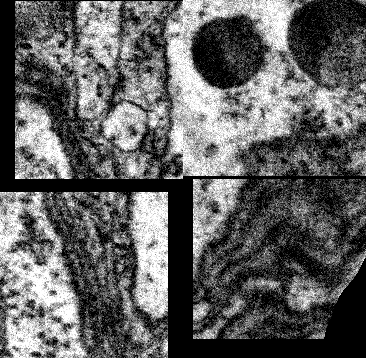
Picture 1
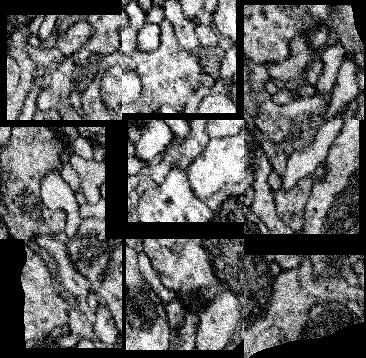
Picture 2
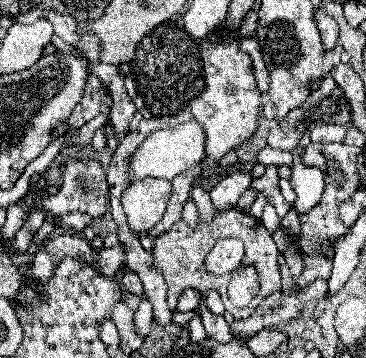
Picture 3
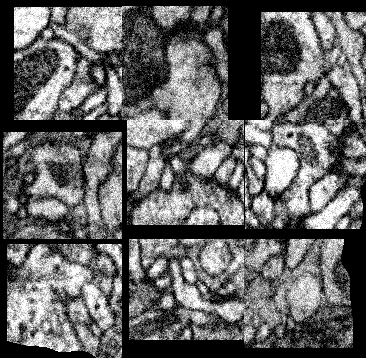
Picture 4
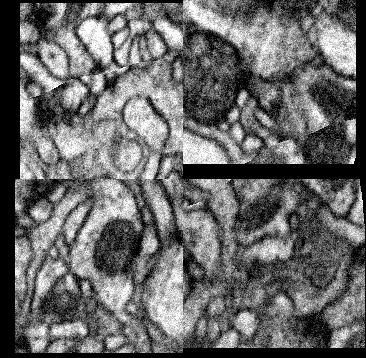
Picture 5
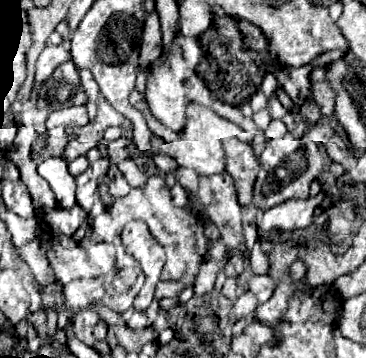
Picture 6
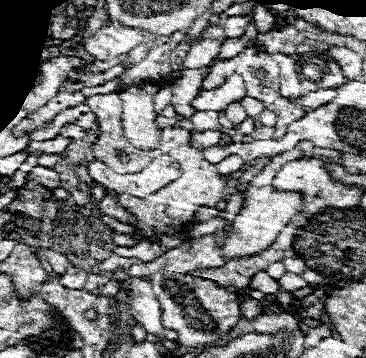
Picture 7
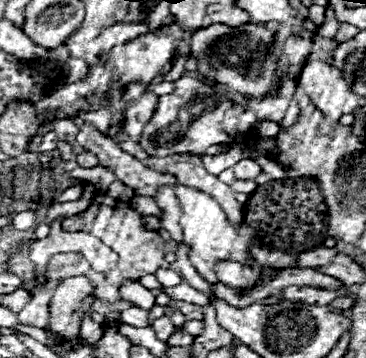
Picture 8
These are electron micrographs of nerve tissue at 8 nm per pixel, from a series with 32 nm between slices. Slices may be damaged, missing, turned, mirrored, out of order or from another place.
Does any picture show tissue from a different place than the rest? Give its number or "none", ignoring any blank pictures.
1

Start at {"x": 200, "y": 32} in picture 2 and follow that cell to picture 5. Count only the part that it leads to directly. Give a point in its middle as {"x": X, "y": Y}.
{"x": 216, "y": 307}

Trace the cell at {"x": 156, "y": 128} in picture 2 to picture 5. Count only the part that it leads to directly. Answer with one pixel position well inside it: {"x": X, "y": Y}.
{"x": 173, "y": 38}

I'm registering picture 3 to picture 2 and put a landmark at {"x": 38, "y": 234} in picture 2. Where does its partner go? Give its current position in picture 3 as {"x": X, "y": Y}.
{"x": 336, "y": 148}

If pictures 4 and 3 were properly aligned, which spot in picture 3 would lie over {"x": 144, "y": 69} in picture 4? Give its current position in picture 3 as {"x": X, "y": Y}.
{"x": 181, "y": 80}

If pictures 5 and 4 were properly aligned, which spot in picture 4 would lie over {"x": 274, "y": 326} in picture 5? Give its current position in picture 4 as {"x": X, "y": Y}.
{"x": 46, "y": 278}

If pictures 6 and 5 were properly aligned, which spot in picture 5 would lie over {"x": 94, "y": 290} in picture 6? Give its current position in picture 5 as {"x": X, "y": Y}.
{"x": 99, "y": 167}

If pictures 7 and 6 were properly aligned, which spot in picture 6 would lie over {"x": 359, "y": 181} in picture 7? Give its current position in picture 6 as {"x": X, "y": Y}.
{"x": 169, "y": 41}

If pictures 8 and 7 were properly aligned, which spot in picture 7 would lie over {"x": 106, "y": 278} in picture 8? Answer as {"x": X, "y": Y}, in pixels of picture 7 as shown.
{"x": 170, "y": 152}

